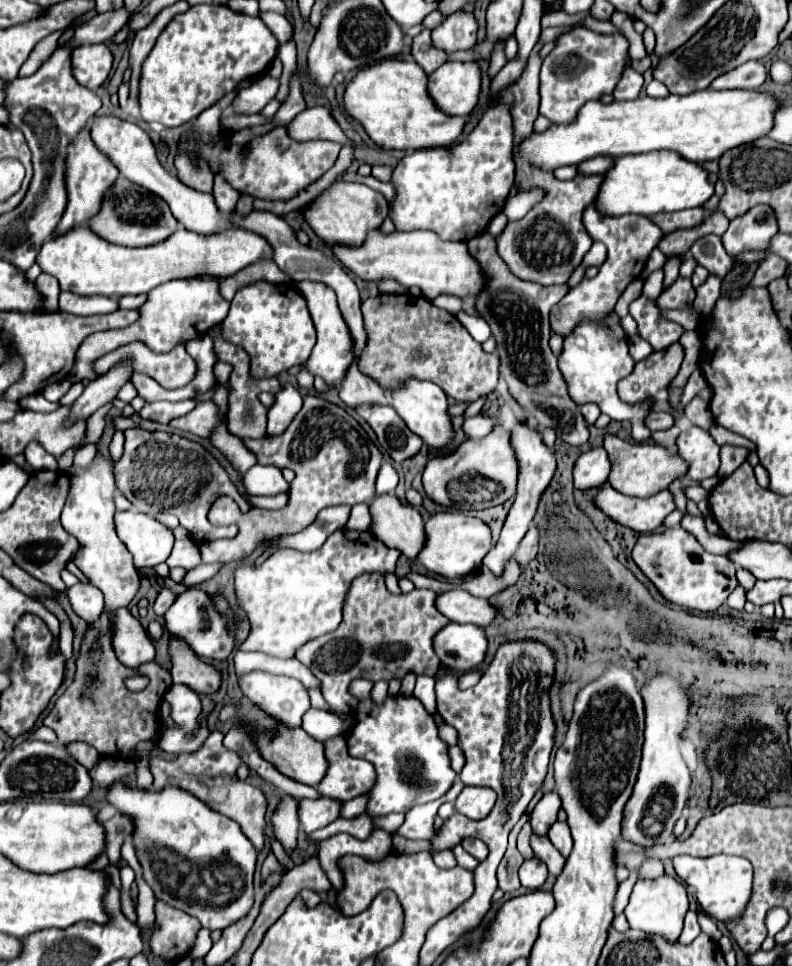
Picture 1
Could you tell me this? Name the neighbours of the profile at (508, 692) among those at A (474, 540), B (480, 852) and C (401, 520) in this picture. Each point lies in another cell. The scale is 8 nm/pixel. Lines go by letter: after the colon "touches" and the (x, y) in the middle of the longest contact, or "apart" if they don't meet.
A: apart
B: touches (482, 842)
C: apart

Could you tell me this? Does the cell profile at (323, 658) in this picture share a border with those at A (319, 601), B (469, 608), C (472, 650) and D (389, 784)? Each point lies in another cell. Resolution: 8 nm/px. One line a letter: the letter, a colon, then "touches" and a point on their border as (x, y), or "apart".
A: touches (341, 610)
B: touches (438, 610)
C: touches (432, 642)
D: touches (353, 695)

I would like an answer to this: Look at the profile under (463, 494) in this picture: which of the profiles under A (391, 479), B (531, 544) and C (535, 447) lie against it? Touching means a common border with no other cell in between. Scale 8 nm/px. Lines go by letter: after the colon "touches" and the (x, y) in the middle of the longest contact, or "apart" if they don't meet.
A: apart
B: apart
C: touches (517, 462)

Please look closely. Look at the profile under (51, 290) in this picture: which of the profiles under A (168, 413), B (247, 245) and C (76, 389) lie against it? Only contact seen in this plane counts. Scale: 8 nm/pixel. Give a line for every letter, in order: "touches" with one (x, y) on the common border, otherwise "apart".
A: apart
B: touches (54, 278)
C: apart

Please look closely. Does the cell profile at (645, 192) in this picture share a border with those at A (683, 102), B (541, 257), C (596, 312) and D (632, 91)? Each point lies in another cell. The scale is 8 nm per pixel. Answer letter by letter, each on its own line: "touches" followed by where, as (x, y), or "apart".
A: touches (661, 149)
B: touches (598, 189)
C: touches (619, 214)
D: apart

